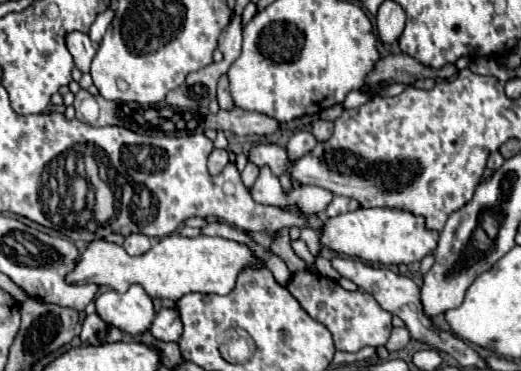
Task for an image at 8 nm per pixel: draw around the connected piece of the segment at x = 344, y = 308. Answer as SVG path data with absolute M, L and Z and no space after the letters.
M309 270L295 272L287 284L287 290L299 300L303 310L313 320L327 326L327 330L333 334L333 342L337 350L357 352L363 346L383 346L389 340L393 328L391 314L385 312L377 304L377 300L373 300L373 296L369 296L367 292L359 292L359 290L347 292L337 282Z

